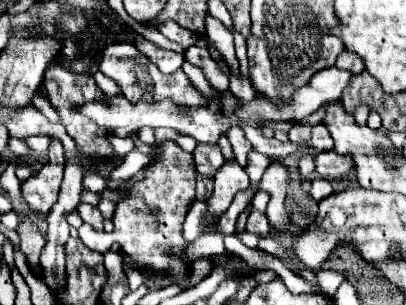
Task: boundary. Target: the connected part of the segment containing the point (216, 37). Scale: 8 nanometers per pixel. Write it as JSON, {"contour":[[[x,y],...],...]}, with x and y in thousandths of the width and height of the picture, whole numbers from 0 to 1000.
{"contour":[[[530,56],[510,62],[510,121],[530,148],[530,161],[549,180],[549,193],[564,207],[569,239],[589,239],[589,207],[579,187],[579,148],[574,148],[574,108]]]}

